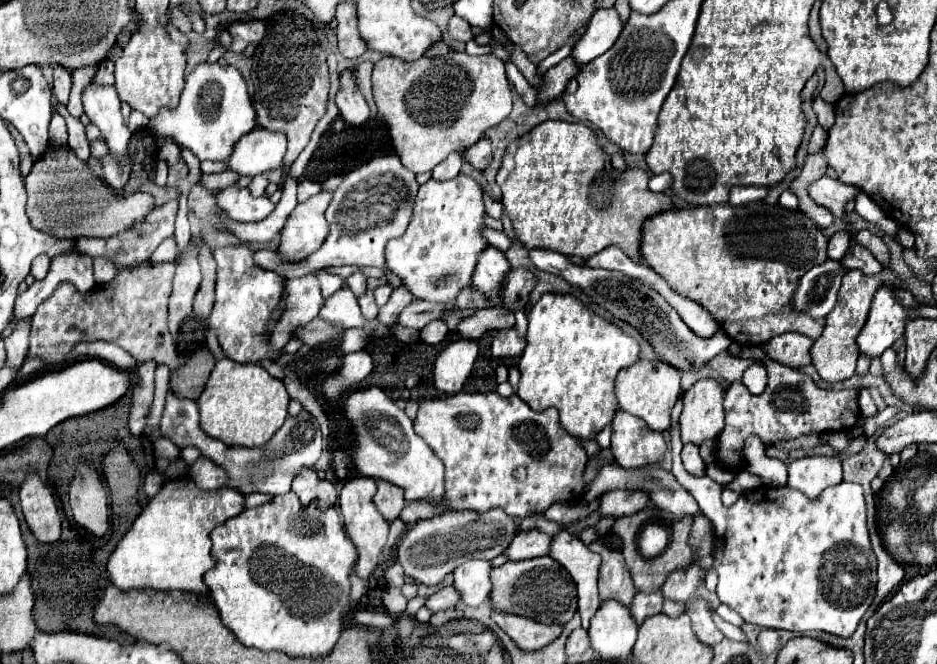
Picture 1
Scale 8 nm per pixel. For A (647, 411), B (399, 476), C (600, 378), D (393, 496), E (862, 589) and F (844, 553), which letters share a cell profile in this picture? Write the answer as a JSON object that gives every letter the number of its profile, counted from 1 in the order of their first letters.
{"A":1,"B":2,"C":3,"D":4,"E":5,"F":5}

